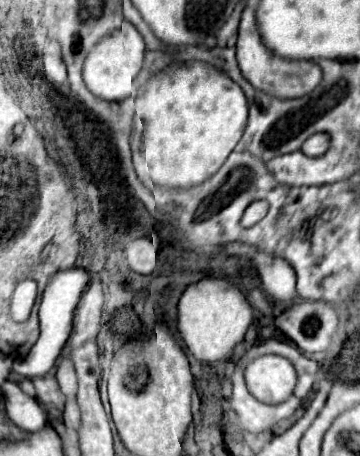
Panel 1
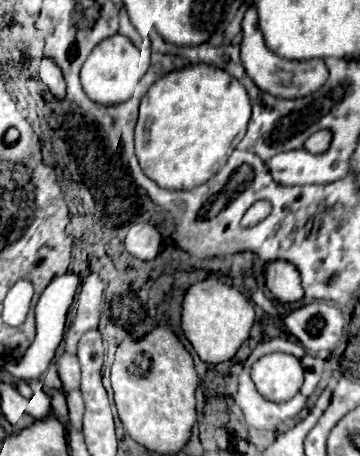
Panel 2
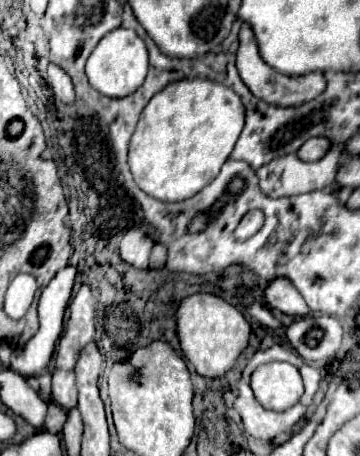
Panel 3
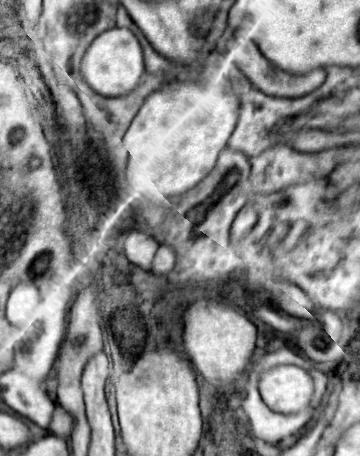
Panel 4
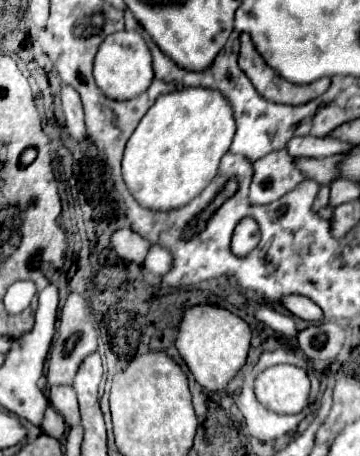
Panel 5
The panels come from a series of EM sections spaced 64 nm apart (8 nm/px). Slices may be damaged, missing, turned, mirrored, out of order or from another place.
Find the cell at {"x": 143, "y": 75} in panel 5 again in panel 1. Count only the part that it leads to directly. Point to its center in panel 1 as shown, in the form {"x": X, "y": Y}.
{"x": 116, "y": 68}

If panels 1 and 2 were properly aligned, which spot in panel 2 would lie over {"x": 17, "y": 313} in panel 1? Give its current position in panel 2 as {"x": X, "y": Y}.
{"x": 12, "y": 315}

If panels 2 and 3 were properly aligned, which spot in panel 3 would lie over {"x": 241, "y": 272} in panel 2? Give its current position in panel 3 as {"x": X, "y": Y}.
{"x": 237, "y": 280}

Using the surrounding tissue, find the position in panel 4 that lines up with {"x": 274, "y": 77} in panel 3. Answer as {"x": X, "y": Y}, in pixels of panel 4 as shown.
{"x": 272, "y": 70}

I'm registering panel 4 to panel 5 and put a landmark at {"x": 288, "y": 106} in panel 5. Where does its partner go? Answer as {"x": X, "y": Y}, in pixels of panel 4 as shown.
{"x": 286, "y": 99}

